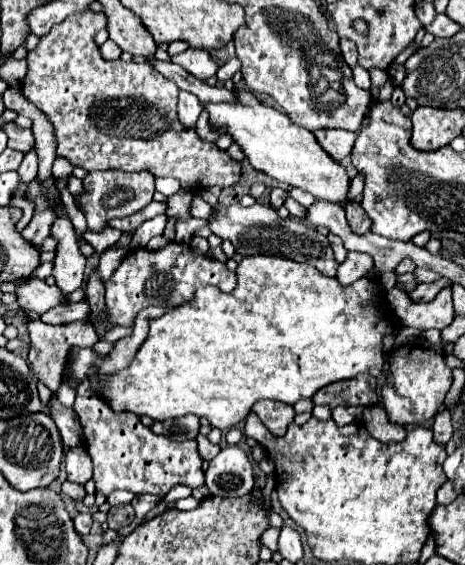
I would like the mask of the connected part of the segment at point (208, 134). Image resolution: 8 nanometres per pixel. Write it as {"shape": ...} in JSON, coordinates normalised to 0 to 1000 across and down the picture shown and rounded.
{"shape":[[[441,198],[428,205],[419,230],[424,230],[424,237],[428,237],[432,244],[441,244],[441,248],[467,248],[467,244],[471,244],[471,234],[458,234],[458,230],[449,227],[449,202],[441,202]]]}

